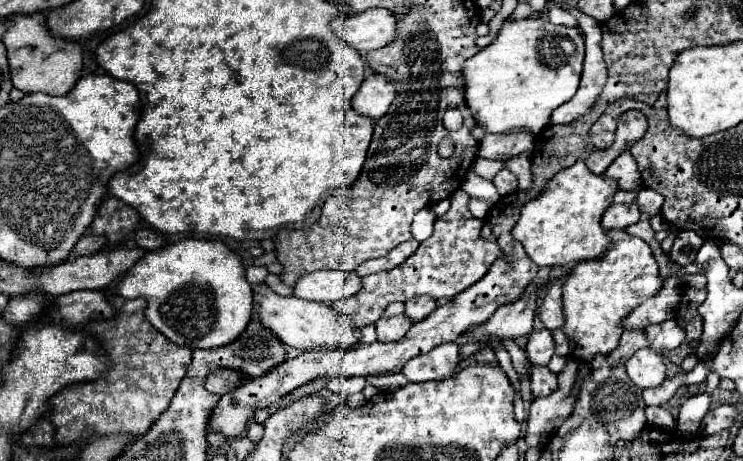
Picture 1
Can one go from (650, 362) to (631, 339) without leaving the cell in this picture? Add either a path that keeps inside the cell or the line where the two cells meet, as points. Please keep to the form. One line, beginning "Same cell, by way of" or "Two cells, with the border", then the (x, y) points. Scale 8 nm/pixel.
Two cells, with the border (624, 364), (638, 350), (641, 350), (645, 347), (650, 347)

